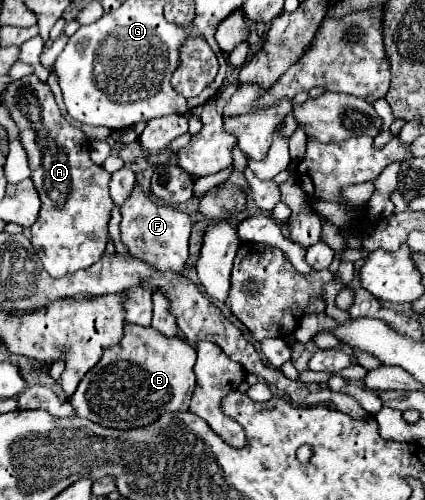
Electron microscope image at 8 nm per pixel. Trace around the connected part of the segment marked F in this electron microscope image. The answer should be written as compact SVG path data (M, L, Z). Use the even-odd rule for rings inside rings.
M138 182L132 188L132 194L124 200L124 206L120 206L120 210L122 210L120 238L132 256L164 272L184 270L184 262L188 258L188 238L192 230L192 222L186 212L174 206L164 206L164 202L154 202Z

